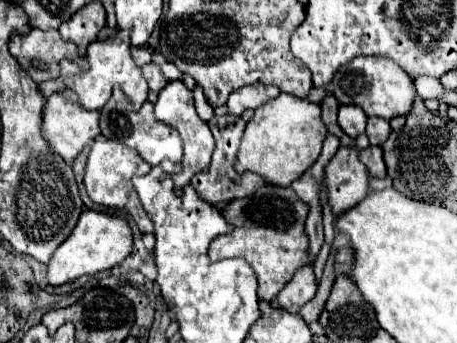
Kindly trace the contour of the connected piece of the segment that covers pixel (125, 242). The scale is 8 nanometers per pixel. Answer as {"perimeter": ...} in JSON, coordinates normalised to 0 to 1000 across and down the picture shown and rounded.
{"perimeter":[[[186,609],[160,679],[129,714],[116,755],[107,761],[103,813],[112,831],[138,831],[177,802],[199,802],[212,790],[247,784],[287,738],[287,726],[291,726],[291,697],[287,697],[287,662],[278,638],[225,621],[225,615]]]}

